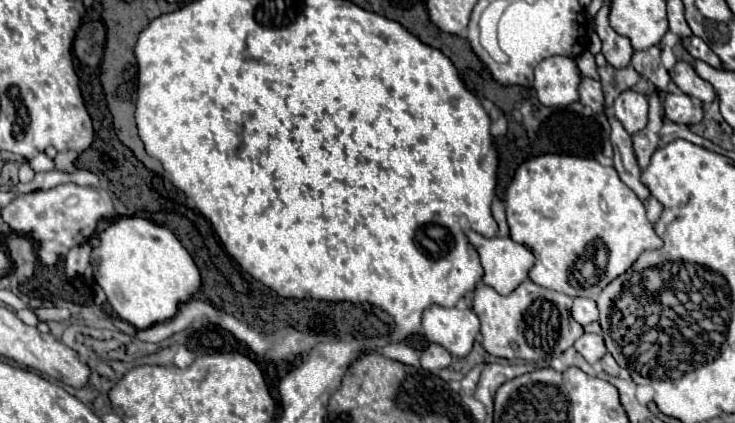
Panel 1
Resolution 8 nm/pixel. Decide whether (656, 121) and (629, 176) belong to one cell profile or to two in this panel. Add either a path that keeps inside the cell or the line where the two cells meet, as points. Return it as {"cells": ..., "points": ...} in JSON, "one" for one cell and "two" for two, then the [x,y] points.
{"cells":"two","points":[[631,135],[633,150],[639,168],[642,171]]}

